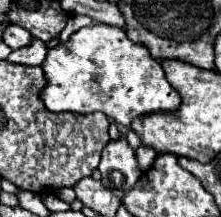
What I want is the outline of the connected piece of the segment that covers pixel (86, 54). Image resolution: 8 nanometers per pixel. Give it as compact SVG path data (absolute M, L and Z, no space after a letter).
M92 23L90 27L84 27L76 31L66 43L60 43L48 51L46 61L42 63L46 85L40 91L40 99L44 101L46 109L50 111L70 111L70 113L94 113L102 111L108 119L120 123L120 125L130 125L134 117L146 115L146 113L156 113L156 111L176 111L180 105L180 95L174 91L174 87L168 83L164 77L164 71L156 59L150 57L144 45L132 43L124 29L102 25L102 23Z

